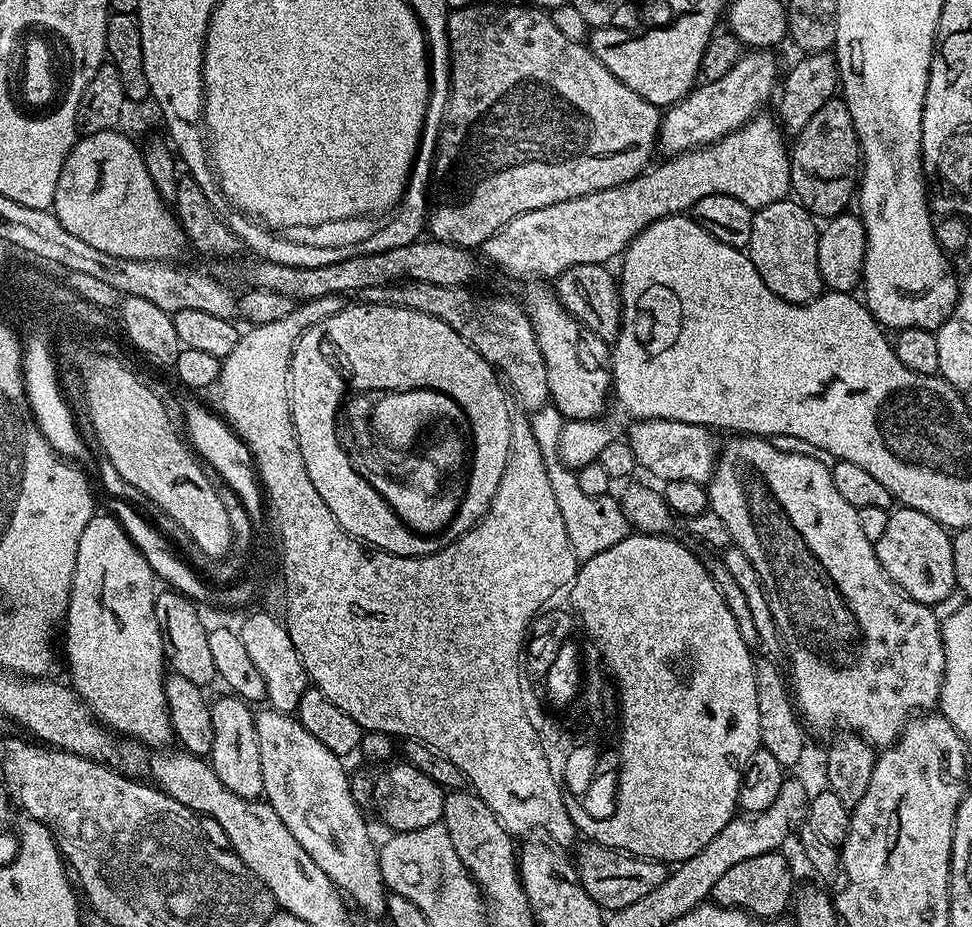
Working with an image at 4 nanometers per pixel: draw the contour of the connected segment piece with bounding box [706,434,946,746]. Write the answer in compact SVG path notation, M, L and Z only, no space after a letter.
M736 434L732 440L723 441L716 457L716 468L712 472L712 479L708 481L708 507L722 522L726 522L726 530L730 530L732 544L742 549L746 558L754 566L758 578L764 587L764 593L768 596L770 614L774 614L776 629L780 631L783 651L788 651L788 660L792 663L792 676L790 672L790 688L794 693L794 703L799 715L809 725L816 728L832 728L837 724L840 730L855 730L864 740L873 746L887 746L896 743L900 731L905 724L913 719L914 714L924 714L937 707L942 682L944 681L944 667L946 666L946 654L944 643L940 633L941 621L931 607L919 604L917 600L911 600L903 590L882 570L882 566L876 557L876 549L862 534L856 508L838 494L834 487L834 478L829 465L818 462L818 458L806 454L790 454L786 450L778 450L771 439L751 434Z

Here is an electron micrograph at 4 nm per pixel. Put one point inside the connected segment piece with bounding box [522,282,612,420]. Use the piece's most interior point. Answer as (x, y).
(578, 366)

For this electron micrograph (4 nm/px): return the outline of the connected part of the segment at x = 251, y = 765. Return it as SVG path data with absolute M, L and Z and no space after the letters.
M224 694L221 700L213 699L210 707L214 722L214 746L210 763L214 774L218 774L218 782L234 790L238 798L261 799L264 795L262 754L258 754L258 732L253 709L239 696L231 694Z

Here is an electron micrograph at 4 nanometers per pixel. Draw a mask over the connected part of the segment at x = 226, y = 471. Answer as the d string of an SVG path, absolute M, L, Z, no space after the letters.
M198 404L187 406L184 418L190 436L190 438L188 437L189 443L195 453L206 464L208 462L212 466L211 471L226 482L225 487L238 496L246 508L253 526L261 527L261 524L263 525L266 520L266 510L252 455L244 440L237 436L217 413L214 414Z

